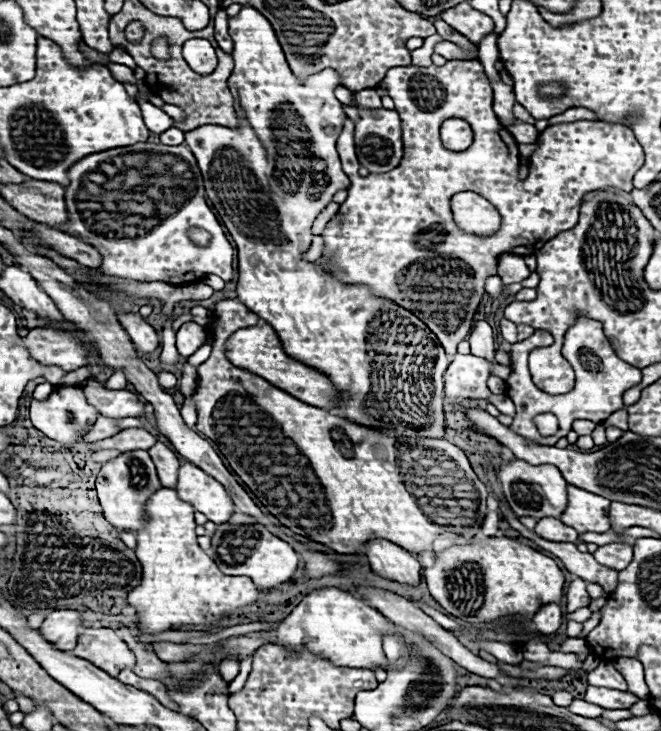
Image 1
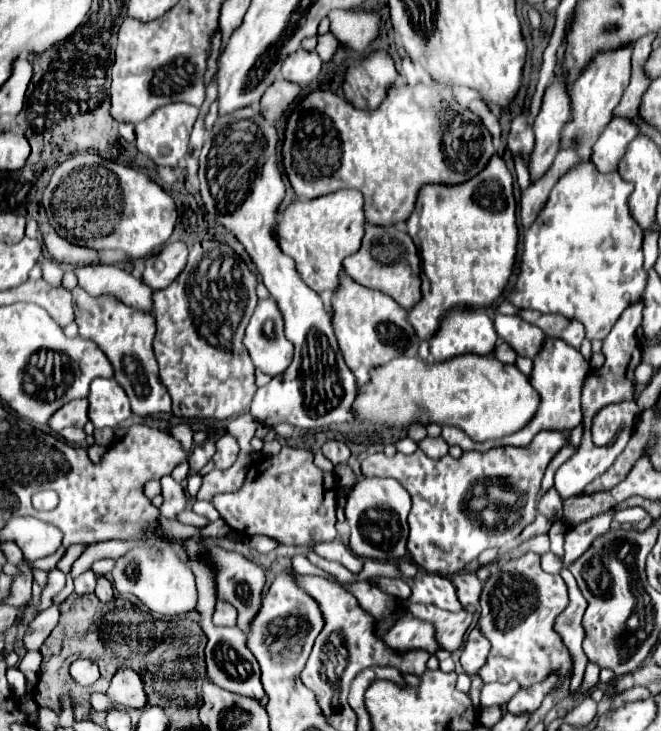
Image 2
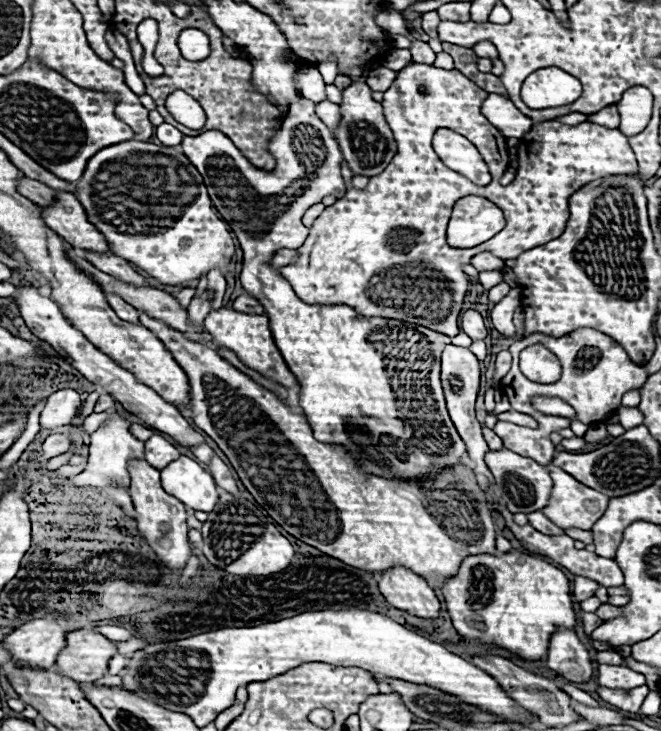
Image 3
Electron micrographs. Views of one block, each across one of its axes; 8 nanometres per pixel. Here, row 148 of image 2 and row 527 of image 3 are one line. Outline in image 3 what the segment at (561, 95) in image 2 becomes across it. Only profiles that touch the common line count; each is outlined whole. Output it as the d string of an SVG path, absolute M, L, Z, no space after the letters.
M532 512L532 514L528 514L528 524L530 524L532 528L536 528L538 532L542 532L542 534L564 534L564 530L558 528L558 526L554 526L542 512Z

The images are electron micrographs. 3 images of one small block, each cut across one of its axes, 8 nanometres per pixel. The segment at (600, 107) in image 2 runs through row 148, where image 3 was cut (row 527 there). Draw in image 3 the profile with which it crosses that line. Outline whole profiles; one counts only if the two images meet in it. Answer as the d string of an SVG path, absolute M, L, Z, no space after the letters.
M548 466L554 478L552 494L548 506L542 508L542 512L562 528L580 528L580 530L592 530L592 526L602 518L602 514L608 508L608 496L592 490L578 480L574 480L564 470L558 470L558 466Z

